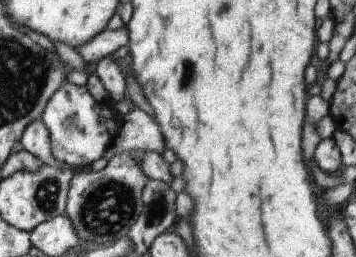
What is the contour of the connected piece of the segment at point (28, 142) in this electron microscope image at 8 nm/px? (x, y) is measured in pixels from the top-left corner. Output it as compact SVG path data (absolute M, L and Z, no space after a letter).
M33 120L21 132L19 142L23 149L32 154L42 164L58 166L60 164L51 156L49 132L41 120Z

